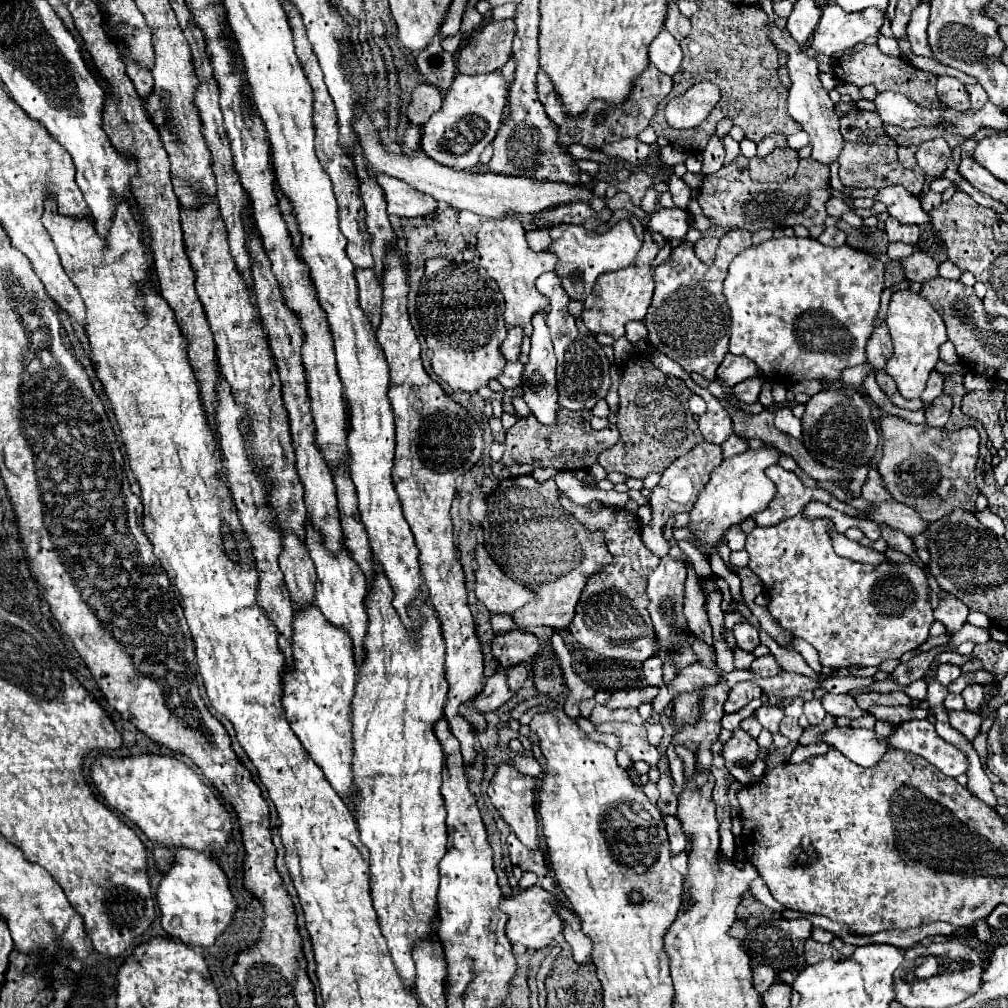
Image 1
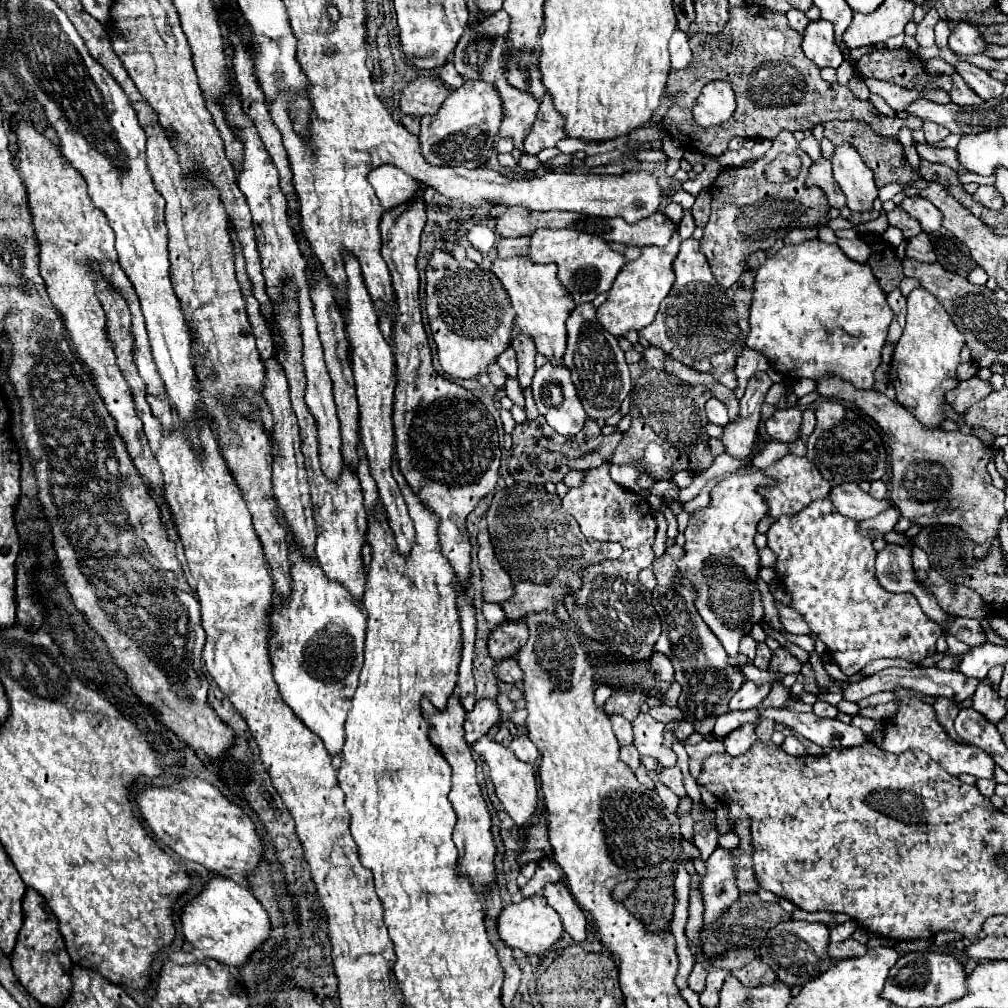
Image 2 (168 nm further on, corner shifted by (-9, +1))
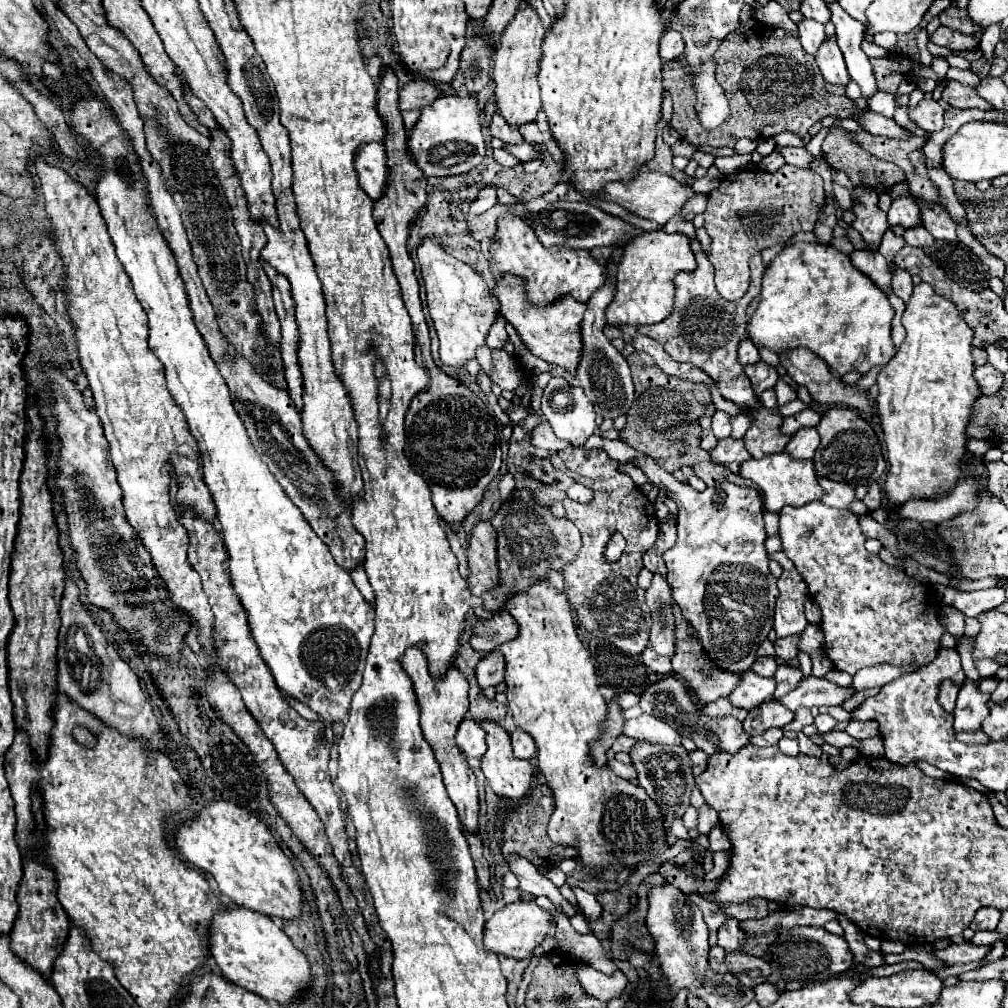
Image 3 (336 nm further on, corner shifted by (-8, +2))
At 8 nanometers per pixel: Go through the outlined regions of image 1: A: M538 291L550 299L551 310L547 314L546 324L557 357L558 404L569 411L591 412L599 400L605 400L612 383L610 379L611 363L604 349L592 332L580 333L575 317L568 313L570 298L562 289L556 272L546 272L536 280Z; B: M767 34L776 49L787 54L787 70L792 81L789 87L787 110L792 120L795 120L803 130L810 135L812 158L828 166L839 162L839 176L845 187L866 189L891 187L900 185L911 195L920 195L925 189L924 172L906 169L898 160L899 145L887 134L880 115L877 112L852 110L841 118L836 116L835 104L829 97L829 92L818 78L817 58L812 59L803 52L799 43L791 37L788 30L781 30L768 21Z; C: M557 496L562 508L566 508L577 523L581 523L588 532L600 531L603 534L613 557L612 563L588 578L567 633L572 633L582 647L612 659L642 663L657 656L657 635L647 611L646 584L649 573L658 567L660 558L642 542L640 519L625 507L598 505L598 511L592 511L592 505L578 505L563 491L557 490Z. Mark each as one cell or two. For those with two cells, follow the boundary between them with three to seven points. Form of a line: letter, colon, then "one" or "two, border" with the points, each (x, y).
A: one
B: two, border (839, 118), (838, 126), (844, 139), (844, 145), (838, 158), (839, 161)
C: one

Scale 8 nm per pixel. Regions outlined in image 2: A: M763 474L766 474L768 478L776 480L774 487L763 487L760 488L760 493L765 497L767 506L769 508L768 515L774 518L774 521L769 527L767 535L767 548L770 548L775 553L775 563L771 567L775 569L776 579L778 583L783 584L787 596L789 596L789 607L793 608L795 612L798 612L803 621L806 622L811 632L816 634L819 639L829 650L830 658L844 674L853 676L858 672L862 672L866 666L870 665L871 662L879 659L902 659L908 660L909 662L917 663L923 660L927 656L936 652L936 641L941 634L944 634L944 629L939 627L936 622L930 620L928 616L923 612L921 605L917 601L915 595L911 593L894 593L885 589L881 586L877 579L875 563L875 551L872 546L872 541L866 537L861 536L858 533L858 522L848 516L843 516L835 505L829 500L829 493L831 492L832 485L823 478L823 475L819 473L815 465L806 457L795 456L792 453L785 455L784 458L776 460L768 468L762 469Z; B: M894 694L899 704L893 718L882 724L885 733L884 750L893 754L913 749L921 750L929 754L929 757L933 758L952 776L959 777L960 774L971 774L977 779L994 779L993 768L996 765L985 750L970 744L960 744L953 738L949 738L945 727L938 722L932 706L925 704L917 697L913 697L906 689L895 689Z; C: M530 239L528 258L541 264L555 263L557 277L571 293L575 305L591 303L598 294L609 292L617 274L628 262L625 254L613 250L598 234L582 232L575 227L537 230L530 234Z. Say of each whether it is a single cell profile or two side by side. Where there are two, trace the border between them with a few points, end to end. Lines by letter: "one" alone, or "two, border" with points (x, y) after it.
A: two, border (828, 497), (817, 498), (797, 513), (781, 515), (774, 519)
B: one
C: one

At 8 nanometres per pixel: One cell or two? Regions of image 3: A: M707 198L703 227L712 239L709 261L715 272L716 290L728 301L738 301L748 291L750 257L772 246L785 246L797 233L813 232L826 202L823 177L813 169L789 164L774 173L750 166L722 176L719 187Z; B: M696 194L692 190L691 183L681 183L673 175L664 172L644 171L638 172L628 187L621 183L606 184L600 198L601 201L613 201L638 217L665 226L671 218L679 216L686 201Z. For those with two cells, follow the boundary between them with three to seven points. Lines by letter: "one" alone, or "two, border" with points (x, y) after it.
A: one
B: one

